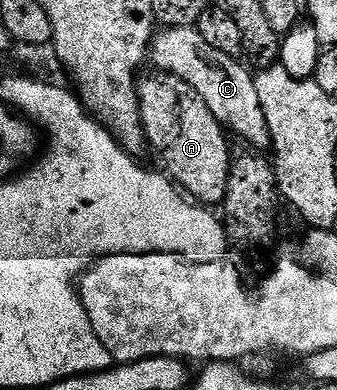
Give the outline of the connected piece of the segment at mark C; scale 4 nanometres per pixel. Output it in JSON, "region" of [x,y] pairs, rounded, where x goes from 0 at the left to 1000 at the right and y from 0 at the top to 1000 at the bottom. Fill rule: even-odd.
{"region":[[[510,67],[481,72],[457,90],[445,110],[442,146],[460,159],[472,182],[516,190],[546,215],[570,215],[582,236],[617,267],[629,297],[685,346],[694,344],[727,372],[769,387],[804,382],[795,308],[783,308],[783,277],[772,267],[772,236],[760,236],[757,192],[739,190],[703,149],[665,144],[665,133],[641,133],[605,92],[576,67]]]}

